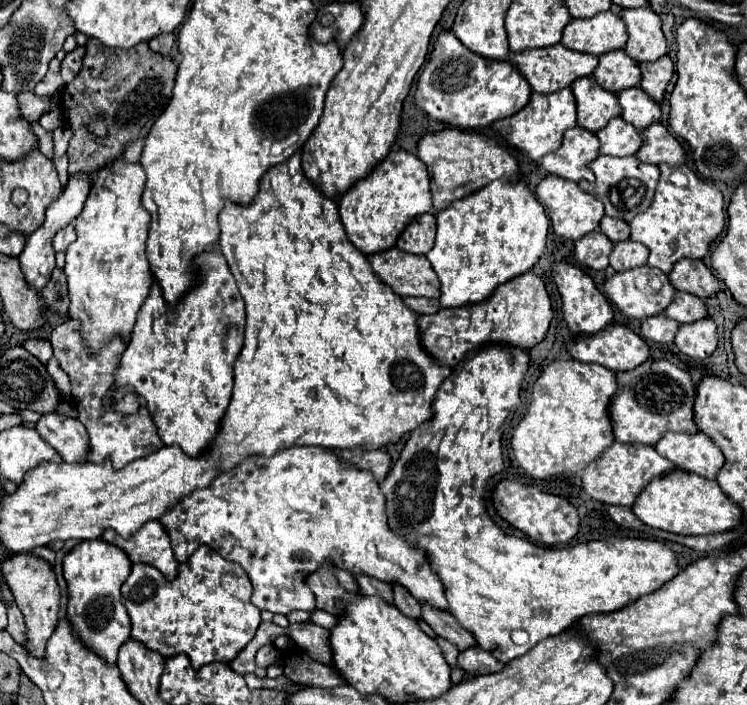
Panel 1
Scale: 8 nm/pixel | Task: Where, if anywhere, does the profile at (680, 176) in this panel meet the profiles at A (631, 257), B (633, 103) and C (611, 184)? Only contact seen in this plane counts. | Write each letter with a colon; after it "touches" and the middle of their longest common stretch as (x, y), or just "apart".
A: touches (644, 246)
B: apart
C: touches (653, 196)

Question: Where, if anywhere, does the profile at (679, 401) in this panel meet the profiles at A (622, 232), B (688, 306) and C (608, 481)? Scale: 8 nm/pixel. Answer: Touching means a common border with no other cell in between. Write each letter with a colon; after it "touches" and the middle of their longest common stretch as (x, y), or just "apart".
A: apart
B: apart
C: touches (635, 442)

